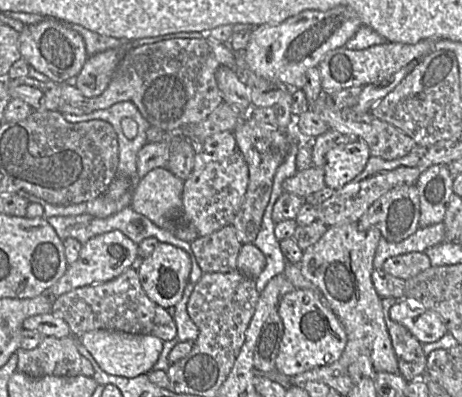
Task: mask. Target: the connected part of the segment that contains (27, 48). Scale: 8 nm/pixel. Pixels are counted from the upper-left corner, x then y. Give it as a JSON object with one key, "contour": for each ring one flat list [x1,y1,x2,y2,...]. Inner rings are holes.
{"contour":[[54,18,25,25,18,36,21,57,31,68,45,75,48,81,58,84,73,81,89,57,83,37,73,26]]}

